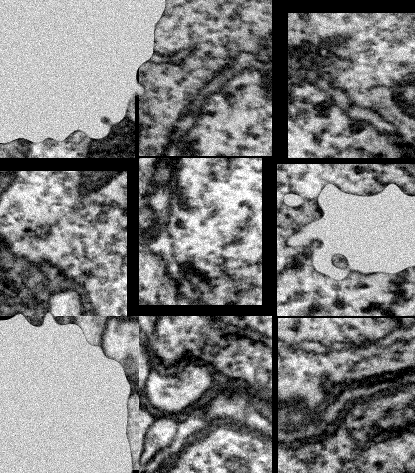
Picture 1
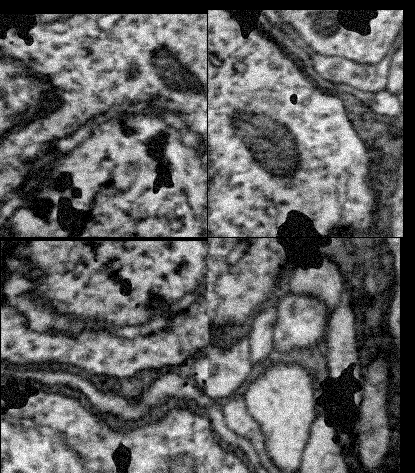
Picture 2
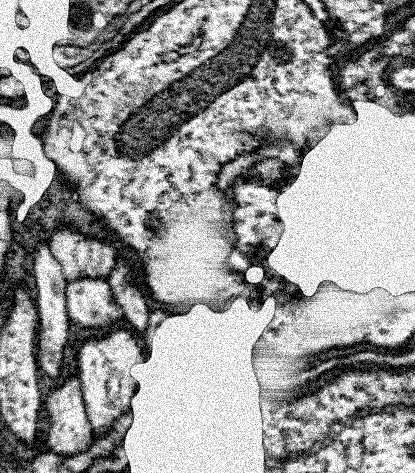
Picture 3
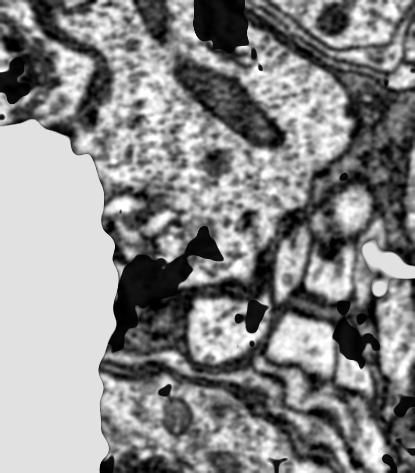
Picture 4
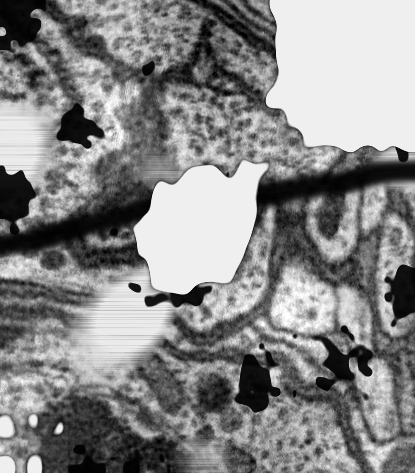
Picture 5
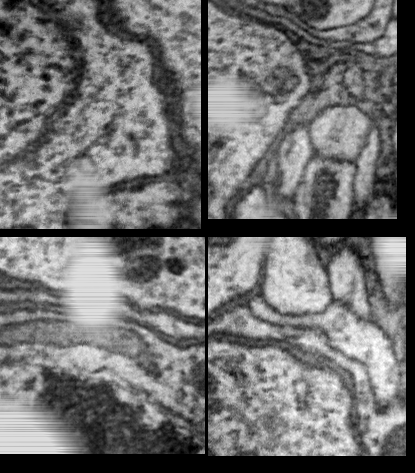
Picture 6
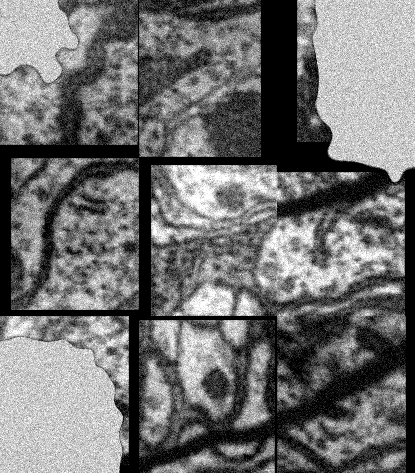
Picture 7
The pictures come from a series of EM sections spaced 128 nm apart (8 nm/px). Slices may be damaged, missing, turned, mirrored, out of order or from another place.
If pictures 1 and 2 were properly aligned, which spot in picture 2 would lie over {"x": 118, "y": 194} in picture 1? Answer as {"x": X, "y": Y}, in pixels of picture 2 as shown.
{"x": 272, "y": 190}

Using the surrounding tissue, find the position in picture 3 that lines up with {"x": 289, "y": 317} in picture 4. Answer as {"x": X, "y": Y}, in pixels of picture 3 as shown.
{"x": 125, "y": 317}

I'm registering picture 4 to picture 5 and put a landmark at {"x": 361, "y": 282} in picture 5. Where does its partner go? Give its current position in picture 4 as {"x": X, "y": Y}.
{"x": 364, "y": 299}

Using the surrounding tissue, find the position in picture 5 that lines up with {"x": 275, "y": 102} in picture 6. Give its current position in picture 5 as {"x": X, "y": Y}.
{"x": 298, "y": 150}

